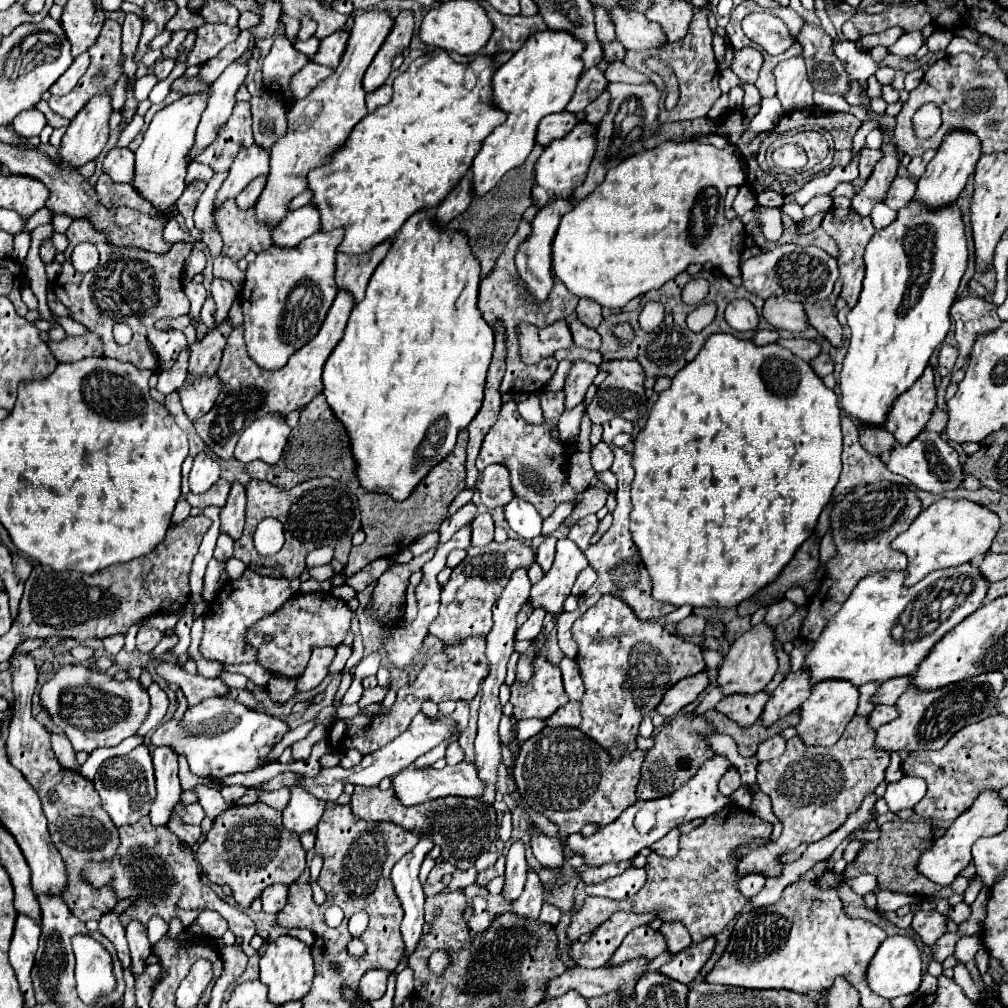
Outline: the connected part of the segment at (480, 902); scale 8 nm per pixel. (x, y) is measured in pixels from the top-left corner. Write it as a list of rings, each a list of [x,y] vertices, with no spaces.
[[[477,898],[477,900],[475,900],[475,914],[473,914],[473,918],[471,918],[467,924],[469,924],[471,932],[481,932],[481,930],[489,928],[491,916],[489,916],[489,912],[487,912],[487,904],[485,904],[483,898]]]

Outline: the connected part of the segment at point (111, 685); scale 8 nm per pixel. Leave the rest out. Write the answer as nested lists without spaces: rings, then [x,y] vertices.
[[[83,664],[63,666],[41,688],[41,704],[51,714],[53,722],[69,736],[75,750],[93,752],[103,746],[117,746],[129,736],[135,736],[149,714],[149,694],[139,680],[127,678],[117,682],[105,672],[97,672]]]

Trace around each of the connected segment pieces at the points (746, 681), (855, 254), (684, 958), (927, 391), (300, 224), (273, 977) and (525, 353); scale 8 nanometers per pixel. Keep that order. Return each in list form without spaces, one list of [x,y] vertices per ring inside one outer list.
[[[765,622],[753,626],[749,632],[745,632],[741,638],[737,638],[731,644],[731,650],[725,656],[723,666],[719,668],[717,684],[723,688],[725,696],[741,692],[741,694],[753,694],[761,692],[771,678],[777,672],[777,656],[775,656],[775,628]]]
[[[831,208],[823,222],[821,222],[821,228],[835,240],[837,248],[839,248],[839,256],[835,258],[837,264],[839,264],[839,280],[843,284],[843,290],[841,290],[841,298],[847,302],[849,308],[853,308],[859,300],[859,292],[861,292],[861,282],[863,282],[863,276],[865,276],[865,264],[863,264],[863,250],[865,250],[865,244],[867,240],[873,236],[875,232],[875,226],[871,222],[871,218],[865,218],[857,212],[853,212],[851,208],[843,210],[843,208]]]
[[[713,936],[709,940],[703,940],[701,944],[691,944],[689,948],[681,950],[669,964],[661,966],[659,972],[665,972],[665,976],[677,982],[691,984],[701,972],[701,968],[705,966],[705,962],[711,958],[715,944],[717,944],[717,938]]]
[[[927,366],[921,378],[893,400],[885,418],[885,428],[899,444],[907,444],[921,432],[935,408],[935,368]]]
[[[315,204],[297,208],[281,220],[277,232],[273,232],[273,244],[277,246],[297,246],[303,238],[321,230],[321,214]]]
[[[281,934],[277,940],[273,940],[265,946],[265,952],[261,954],[259,970],[261,970],[261,982],[269,986],[269,1000],[273,1004],[281,1006],[289,1000],[301,1000],[309,992],[311,980],[315,974],[311,948],[307,944],[303,944],[299,938]]]
[[[557,320],[557,324],[537,328],[529,324],[521,324],[519,328],[519,342],[521,342],[521,360],[525,364],[535,364],[541,358],[553,356],[561,348],[573,346],[573,336],[565,320]]]

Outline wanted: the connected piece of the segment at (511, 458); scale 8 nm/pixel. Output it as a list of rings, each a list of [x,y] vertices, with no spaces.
[[[505,402],[501,406],[499,418],[497,422],[491,426],[489,434],[483,440],[481,452],[477,456],[477,468],[483,470],[493,462],[503,462],[509,464],[509,472],[511,472],[511,484],[513,484],[513,492],[515,496],[531,502],[537,512],[541,514],[541,518],[551,516],[551,512],[555,510],[557,504],[561,502],[573,502],[573,514],[567,518],[567,524],[573,526],[577,520],[581,520],[587,514],[595,514],[599,508],[605,506],[607,500],[607,492],[605,490],[585,490],[581,496],[575,496],[573,488],[567,484],[567,460],[569,460],[569,452],[573,454],[573,446],[563,448],[561,444],[553,442],[551,438],[551,426],[555,426],[555,420],[545,420],[539,426],[527,424],[519,412],[517,412],[517,404],[515,402]]]

